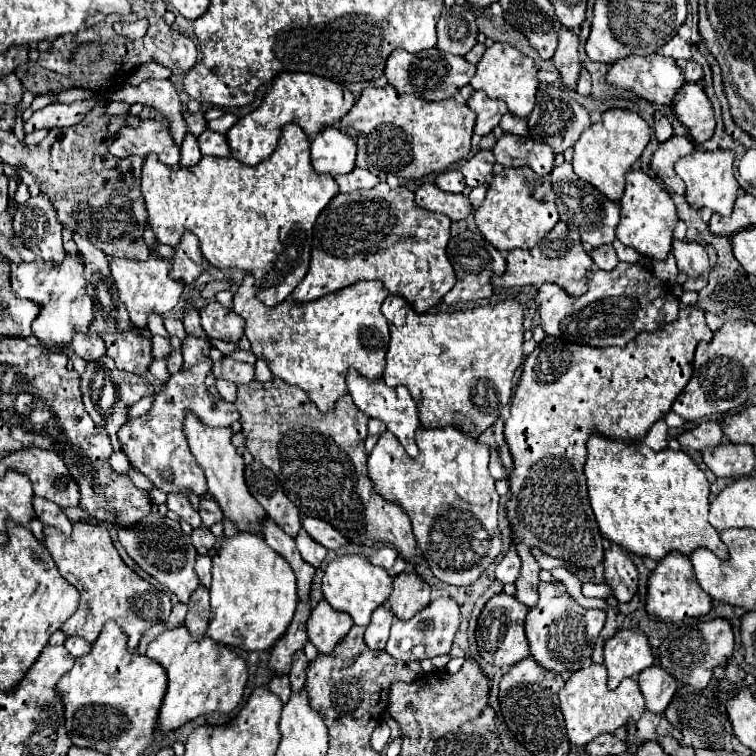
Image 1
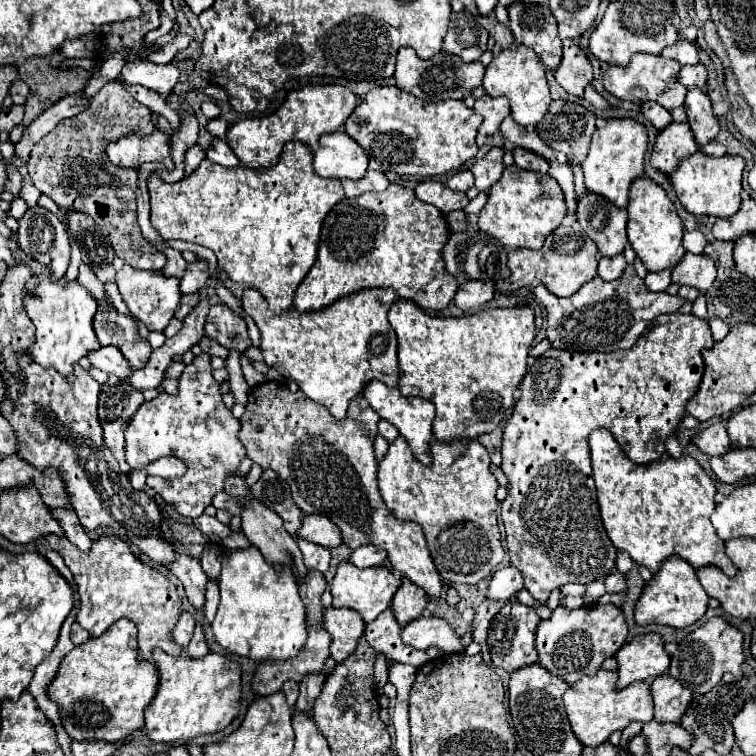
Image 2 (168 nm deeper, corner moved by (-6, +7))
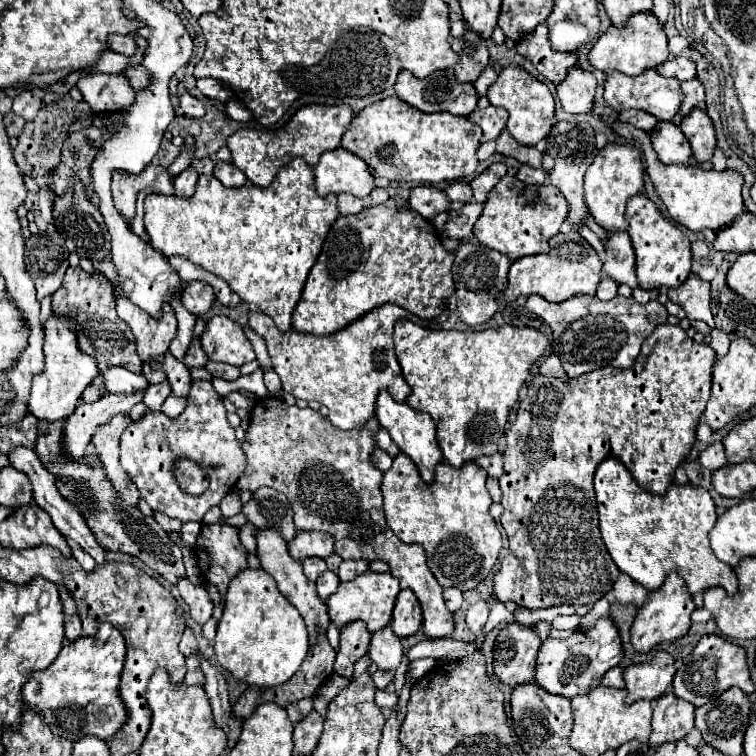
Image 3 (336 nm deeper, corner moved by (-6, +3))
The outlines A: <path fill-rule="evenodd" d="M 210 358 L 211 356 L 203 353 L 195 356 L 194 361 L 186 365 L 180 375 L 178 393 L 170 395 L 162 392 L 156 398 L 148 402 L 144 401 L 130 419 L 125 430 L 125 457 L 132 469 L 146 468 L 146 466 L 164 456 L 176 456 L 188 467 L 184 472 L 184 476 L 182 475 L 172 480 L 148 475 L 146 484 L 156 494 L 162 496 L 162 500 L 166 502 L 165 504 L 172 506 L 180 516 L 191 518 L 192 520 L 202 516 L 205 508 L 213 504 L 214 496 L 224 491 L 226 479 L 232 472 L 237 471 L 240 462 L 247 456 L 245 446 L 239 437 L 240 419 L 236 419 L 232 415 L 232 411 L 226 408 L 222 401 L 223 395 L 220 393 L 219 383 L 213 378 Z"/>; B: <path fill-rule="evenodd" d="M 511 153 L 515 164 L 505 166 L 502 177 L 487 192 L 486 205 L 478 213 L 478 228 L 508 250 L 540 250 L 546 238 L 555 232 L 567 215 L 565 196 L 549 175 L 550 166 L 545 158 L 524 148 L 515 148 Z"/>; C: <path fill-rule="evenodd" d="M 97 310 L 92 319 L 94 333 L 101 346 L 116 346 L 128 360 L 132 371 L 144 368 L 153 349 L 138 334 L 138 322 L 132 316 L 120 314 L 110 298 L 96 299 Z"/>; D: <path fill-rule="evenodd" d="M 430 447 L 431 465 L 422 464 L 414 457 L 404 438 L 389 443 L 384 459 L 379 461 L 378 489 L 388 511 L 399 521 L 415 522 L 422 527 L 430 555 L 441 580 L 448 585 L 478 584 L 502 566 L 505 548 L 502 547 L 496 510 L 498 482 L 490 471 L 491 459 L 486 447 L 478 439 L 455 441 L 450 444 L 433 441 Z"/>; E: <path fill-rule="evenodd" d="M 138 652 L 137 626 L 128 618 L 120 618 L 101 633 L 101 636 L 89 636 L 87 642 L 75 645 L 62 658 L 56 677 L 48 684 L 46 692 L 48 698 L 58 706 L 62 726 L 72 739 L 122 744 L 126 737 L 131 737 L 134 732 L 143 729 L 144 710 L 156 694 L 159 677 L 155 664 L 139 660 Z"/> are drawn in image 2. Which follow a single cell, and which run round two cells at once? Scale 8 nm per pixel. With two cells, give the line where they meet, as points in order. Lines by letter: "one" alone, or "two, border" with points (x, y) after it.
A: one
B: two, border (515, 165), (522, 169), (548, 173)
C: one
D: one
E: one

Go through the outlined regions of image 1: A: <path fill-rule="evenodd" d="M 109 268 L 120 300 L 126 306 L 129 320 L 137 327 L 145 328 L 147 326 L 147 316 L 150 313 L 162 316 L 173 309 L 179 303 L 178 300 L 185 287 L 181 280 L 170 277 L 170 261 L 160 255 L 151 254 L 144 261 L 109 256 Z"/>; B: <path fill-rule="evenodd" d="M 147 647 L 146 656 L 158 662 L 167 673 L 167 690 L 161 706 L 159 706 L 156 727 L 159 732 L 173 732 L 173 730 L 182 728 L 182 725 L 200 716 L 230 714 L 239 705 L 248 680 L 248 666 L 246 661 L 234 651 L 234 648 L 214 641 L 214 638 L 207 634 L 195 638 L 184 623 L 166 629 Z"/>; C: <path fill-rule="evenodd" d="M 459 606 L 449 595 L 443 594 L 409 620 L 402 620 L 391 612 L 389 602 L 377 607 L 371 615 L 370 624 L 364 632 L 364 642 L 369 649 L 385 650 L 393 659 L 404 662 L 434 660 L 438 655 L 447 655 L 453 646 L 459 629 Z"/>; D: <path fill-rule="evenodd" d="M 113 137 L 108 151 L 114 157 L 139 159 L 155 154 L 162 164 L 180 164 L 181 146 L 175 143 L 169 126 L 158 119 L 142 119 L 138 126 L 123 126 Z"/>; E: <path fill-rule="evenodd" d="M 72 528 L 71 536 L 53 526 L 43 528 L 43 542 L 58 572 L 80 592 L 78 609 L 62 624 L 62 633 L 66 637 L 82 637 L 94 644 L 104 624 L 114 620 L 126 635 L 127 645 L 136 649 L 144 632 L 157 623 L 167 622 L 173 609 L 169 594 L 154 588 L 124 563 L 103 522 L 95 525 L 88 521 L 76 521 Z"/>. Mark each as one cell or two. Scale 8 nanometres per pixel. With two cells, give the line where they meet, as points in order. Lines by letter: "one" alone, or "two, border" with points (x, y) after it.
A: one
B: one
C: two, border (396, 617), (389, 628), (384, 646), (385, 649)
D: one
E: one

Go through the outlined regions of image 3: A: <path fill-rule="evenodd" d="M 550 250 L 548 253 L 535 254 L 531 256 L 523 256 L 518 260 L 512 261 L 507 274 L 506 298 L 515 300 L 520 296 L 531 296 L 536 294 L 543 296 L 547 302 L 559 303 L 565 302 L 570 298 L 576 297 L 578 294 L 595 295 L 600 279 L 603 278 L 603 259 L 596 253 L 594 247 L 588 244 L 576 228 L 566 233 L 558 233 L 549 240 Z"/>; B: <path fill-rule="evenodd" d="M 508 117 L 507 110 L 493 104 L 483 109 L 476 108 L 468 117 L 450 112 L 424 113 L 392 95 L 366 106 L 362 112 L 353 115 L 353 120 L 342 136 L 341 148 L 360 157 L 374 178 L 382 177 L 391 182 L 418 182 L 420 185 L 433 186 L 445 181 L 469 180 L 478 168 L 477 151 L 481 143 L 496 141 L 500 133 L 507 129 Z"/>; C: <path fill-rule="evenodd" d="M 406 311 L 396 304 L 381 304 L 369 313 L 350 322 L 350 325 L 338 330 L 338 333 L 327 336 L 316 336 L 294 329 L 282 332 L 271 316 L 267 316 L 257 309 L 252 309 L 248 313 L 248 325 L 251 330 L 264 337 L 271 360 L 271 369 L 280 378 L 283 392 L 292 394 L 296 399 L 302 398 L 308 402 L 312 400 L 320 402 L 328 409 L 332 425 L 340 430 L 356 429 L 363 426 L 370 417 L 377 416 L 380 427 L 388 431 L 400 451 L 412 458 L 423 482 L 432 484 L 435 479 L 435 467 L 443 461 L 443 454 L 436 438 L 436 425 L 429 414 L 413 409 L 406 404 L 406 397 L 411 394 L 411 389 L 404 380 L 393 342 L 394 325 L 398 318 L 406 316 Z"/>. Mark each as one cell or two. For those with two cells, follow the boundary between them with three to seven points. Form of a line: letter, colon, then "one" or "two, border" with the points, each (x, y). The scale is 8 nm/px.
A: one
B: two, border (466, 117), (480, 128), (482, 132), (481, 142)
C: two, border (404, 402), (397, 401), (383, 389), (375, 399), (375, 415)

